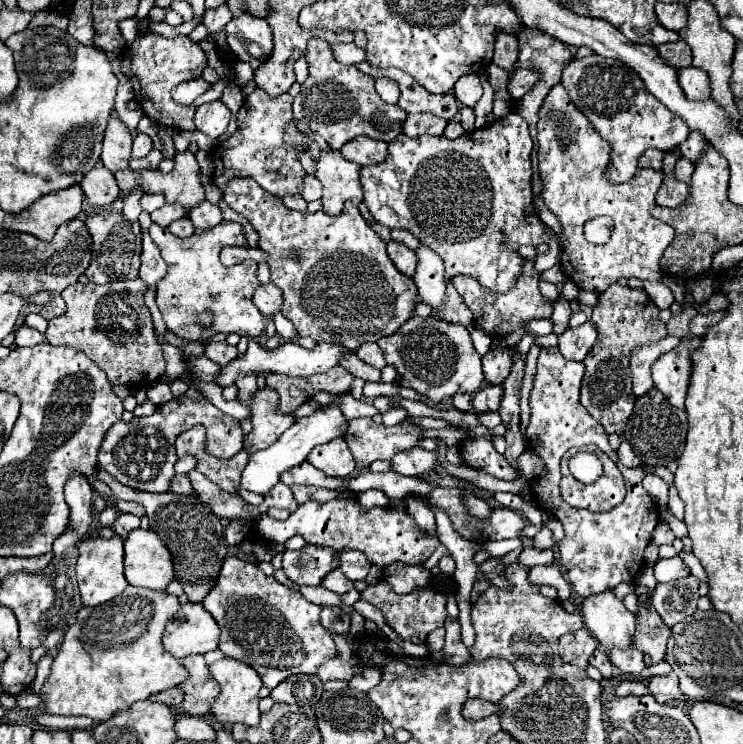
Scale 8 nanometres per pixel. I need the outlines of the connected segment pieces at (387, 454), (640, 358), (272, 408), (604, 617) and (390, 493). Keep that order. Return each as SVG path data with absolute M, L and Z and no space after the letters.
M354 418L350 420L346 442L354 456L356 468L366 468L374 460L392 460L396 452L414 448L420 440L422 428L414 424L396 424L384 428L372 418Z
M666 336L660 342L644 344L644 346L638 346L630 352L630 372L632 372L634 396L644 396L654 388L654 382L650 376L650 366L656 362L658 356L670 352L678 342L680 342L680 338Z
M272 388L258 390L250 398L250 410L254 430L244 440L244 448L248 454L274 444L284 434L284 430L288 430L296 420L294 416L282 414L278 410L278 394L274 394Z
M612 590L584 600L582 616L590 634L606 650L626 650L632 646L636 618L626 610L626 606L614 596Z
M388 470L386 474L376 474L376 472L366 472L362 476L350 478L350 488L354 492L364 492L368 488L380 488L386 492L386 496L390 500L394 498L406 498L408 494L420 494L420 496L428 496L430 490L434 488L432 484L428 484L422 478L400 478L400 474L394 474L392 470Z

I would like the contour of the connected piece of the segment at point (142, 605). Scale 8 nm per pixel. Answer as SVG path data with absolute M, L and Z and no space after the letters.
M126 586L120 596L106 604L80 608L40 692L46 712L88 716L100 724L138 700L148 700L152 694L180 686L186 680L186 668L162 648L164 626L178 608L176 596L134 586Z

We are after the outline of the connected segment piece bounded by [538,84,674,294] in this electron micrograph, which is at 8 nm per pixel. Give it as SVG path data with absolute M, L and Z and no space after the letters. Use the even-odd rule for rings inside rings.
M562 84L554 86L538 112L538 158L540 158L540 178L542 178L542 200L548 210L558 218L562 226L562 250L560 250L560 266L564 274L580 288L590 292L606 292L610 284L618 282L620 278L640 278L640 280L662 280L660 270L660 256L674 240L674 228L654 218L650 212L657 206L656 192L662 184L662 172L652 168L638 168L632 180L626 184L610 182L604 172L610 166L610 144L594 130L590 120L574 106L568 92ZM598 216L610 216L614 220L612 238L602 244L590 244L584 238L584 224Z

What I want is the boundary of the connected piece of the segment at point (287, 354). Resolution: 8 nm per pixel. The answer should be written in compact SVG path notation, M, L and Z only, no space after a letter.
M250 340L248 352L244 356L236 358L234 362L230 362L228 366L224 366L216 384L218 386L230 386L230 384L234 384L238 374L246 374L246 372L256 372L256 374L260 374L260 372L280 372L280 374L288 374L288 376L312 376L316 372L326 372L328 368L336 366L342 360L342 356L346 356L346 354L354 354L354 350L348 350L338 342L324 342L322 340L322 342L316 342L316 346L312 350L306 350L306 348L296 346L292 342L284 342L276 350L264 350L258 342Z

